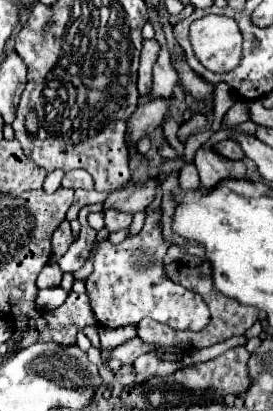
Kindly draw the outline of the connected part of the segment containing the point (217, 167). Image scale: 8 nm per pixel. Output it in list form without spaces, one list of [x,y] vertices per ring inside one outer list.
[[[200,147],[194,155],[194,165],[200,173],[200,185],[204,189],[210,189],[222,177],[244,177],[246,171],[242,161],[232,161],[228,157],[222,157],[212,147]]]

